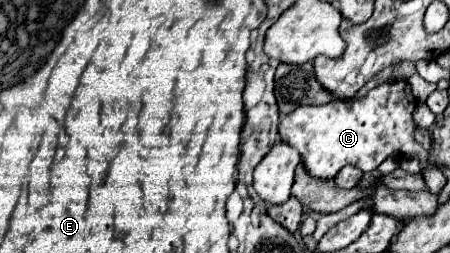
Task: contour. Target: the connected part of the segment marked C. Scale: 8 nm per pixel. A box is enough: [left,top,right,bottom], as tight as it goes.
[278,81,426,179]

